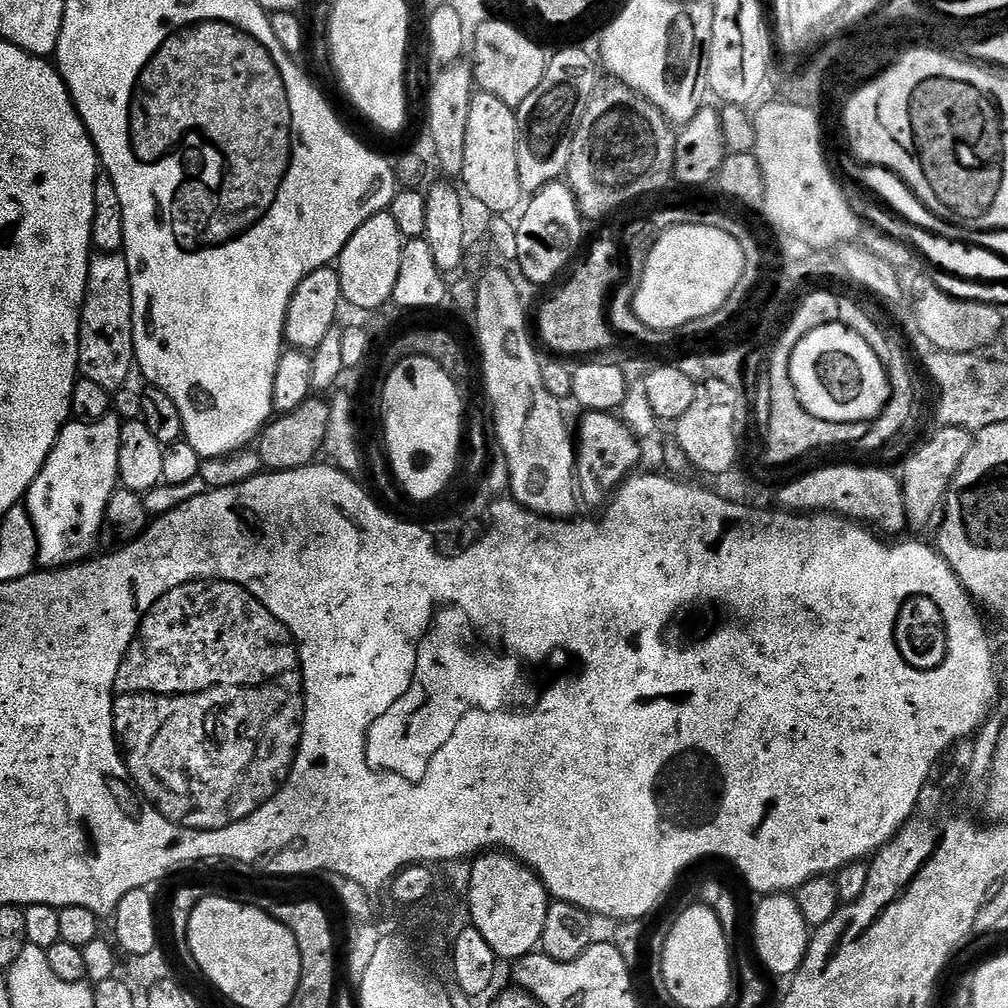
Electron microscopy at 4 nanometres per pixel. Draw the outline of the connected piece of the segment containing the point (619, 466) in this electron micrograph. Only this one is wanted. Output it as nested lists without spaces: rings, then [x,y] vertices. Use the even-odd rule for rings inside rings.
[[[585,411],[583,415],[580,429],[575,429],[574,432],[578,496],[583,503],[585,500],[590,507],[599,509],[607,505],[616,489],[641,467],[639,464],[642,440],[629,424],[625,424],[619,415],[612,412]]]

